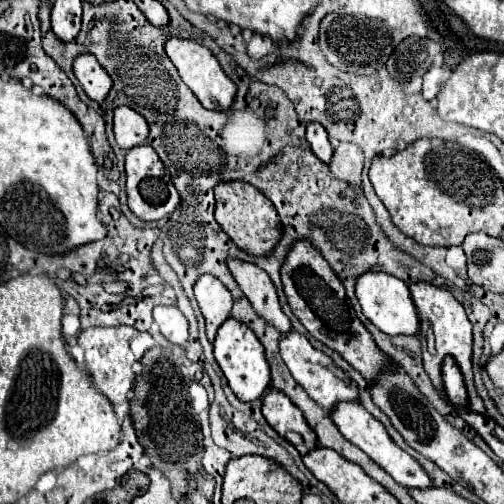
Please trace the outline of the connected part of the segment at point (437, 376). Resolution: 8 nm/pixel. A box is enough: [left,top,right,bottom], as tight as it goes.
[410,282,490,418]

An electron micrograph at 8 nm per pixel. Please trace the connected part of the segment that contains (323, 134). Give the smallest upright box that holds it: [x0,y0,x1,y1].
[306,122,334,164]

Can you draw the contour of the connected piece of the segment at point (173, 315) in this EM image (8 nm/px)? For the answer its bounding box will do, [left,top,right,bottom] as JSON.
[154,306,188,346]

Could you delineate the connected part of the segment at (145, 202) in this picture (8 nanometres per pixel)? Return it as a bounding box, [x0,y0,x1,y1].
[126,144,180,220]

